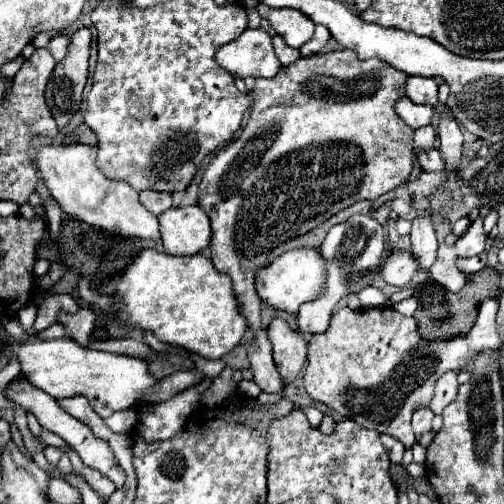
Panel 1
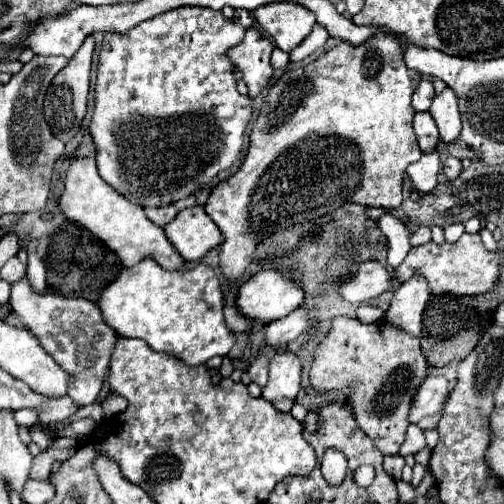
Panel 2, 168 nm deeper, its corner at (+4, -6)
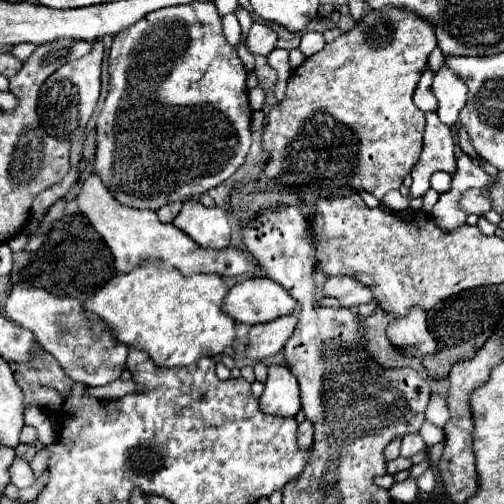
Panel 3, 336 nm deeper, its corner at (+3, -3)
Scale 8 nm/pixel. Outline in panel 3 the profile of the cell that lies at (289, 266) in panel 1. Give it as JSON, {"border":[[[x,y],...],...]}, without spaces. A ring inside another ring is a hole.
{"border":[[[267,276],[247,278],[235,284],[225,296],[225,312],[243,324],[271,322],[291,314],[297,300]]]}

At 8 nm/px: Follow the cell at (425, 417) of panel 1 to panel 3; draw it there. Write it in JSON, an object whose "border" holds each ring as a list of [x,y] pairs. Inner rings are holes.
{"border":[[[407,434],[407,436],[403,436],[403,444],[401,444],[401,456],[411,458],[413,454],[421,452],[421,450],[423,450],[423,446],[425,446],[425,442],[423,442],[423,438],[421,438],[419,434]]]}

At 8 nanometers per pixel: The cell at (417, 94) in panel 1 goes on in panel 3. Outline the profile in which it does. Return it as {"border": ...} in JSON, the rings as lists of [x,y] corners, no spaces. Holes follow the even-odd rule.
{"border":[[[425,70],[417,88],[415,88],[415,94],[413,94],[413,102],[419,110],[423,112],[429,112],[429,110],[435,110],[437,108],[437,100],[433,96],[433,90],[431,90],[431,82],[433,82],[433,72],[431,70]]]}

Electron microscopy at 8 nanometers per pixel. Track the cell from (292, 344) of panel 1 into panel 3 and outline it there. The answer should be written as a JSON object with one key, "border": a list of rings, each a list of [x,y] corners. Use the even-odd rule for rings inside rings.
{"border":[[[269,366],[269,378],[265,382],[265,392],[259,398],[259,404],[267,414],[295,416],[299,412],[299,384],[287,366]]]}

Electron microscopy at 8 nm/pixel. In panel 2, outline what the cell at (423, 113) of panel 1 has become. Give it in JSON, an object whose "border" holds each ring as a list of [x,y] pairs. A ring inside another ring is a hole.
{"border":[[[416,113],[414,131],[424,153],[432,153],[438,147],[438,127],[434,127],[434,119],[428,113]]]}

